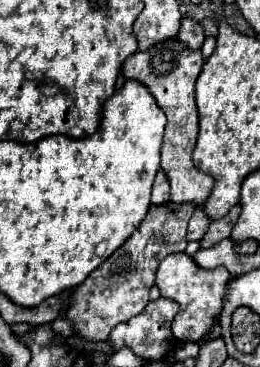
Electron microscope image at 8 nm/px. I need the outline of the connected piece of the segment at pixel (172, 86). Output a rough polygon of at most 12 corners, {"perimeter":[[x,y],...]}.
{"perimeter":[[172,39],[136,51],[138,79],[166,113],[162,171],[174,203],[202,205],[214,179],[198,171],[194,81],[200,51]]}

